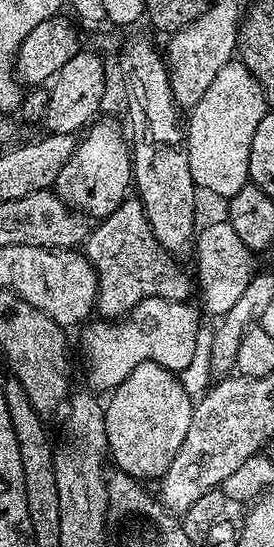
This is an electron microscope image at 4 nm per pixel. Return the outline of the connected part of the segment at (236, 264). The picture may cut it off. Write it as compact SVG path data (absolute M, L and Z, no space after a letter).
M228 220L212 222L197 231L194 241L194 257L196 256L196 286L200 288L200 298L204 301L204 308L210 314L221 316L235 306L237 299L244 294L248 282L254 275L252 269L253 253L244 246L244 242L237 237Z

